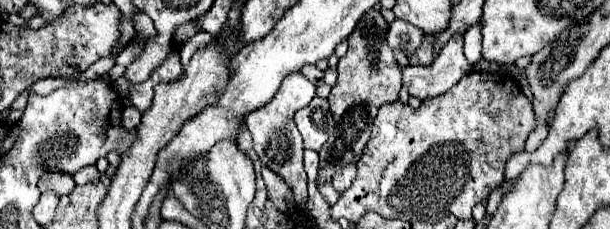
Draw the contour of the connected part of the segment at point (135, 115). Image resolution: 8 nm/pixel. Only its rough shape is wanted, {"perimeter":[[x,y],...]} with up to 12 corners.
{"perimeter":[[132,105],[124,107],[124,127],[138,127],[142,113]]}

